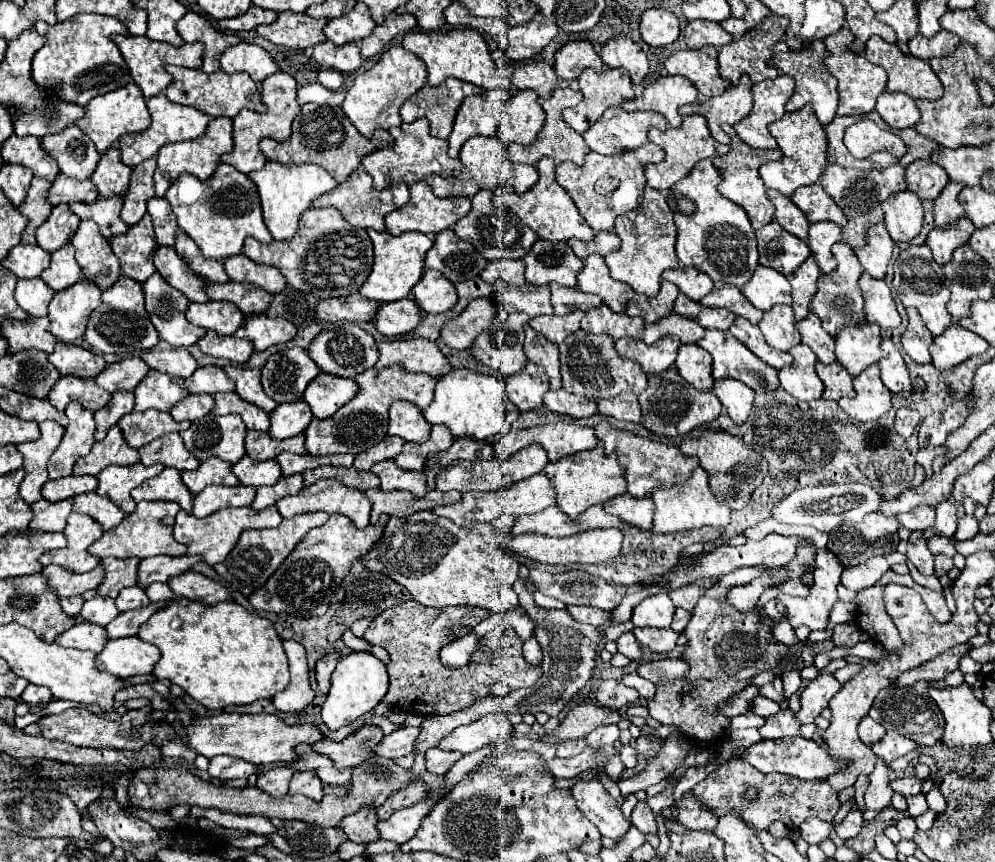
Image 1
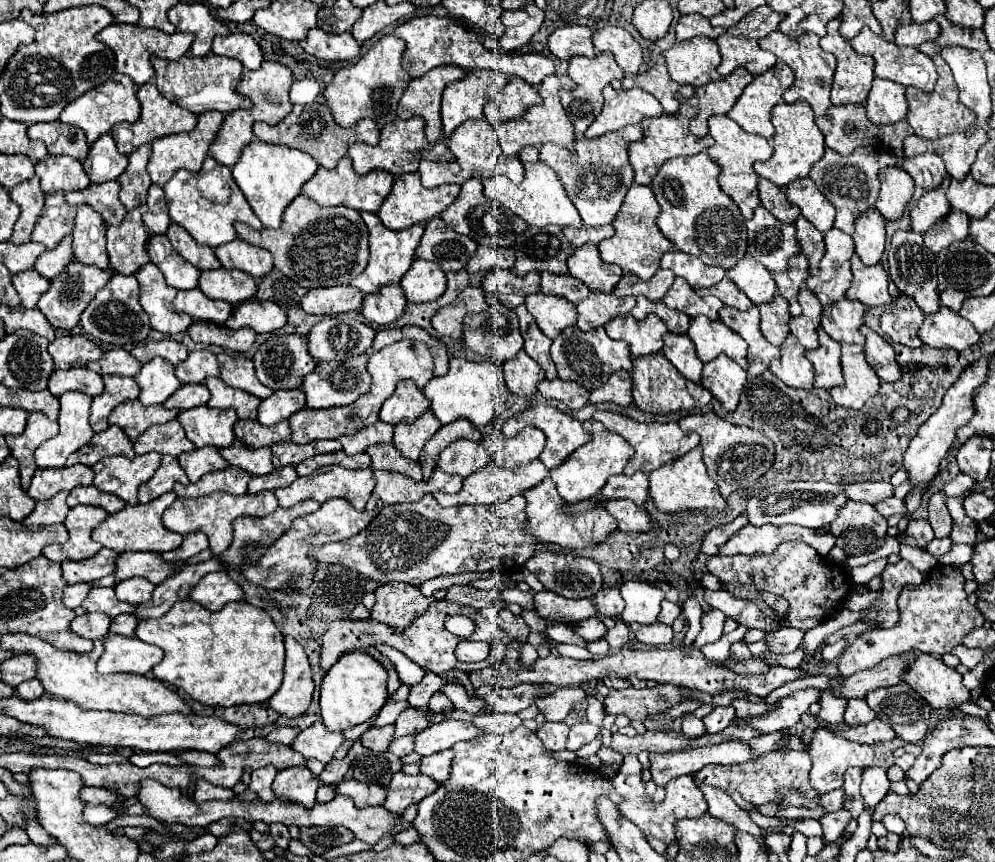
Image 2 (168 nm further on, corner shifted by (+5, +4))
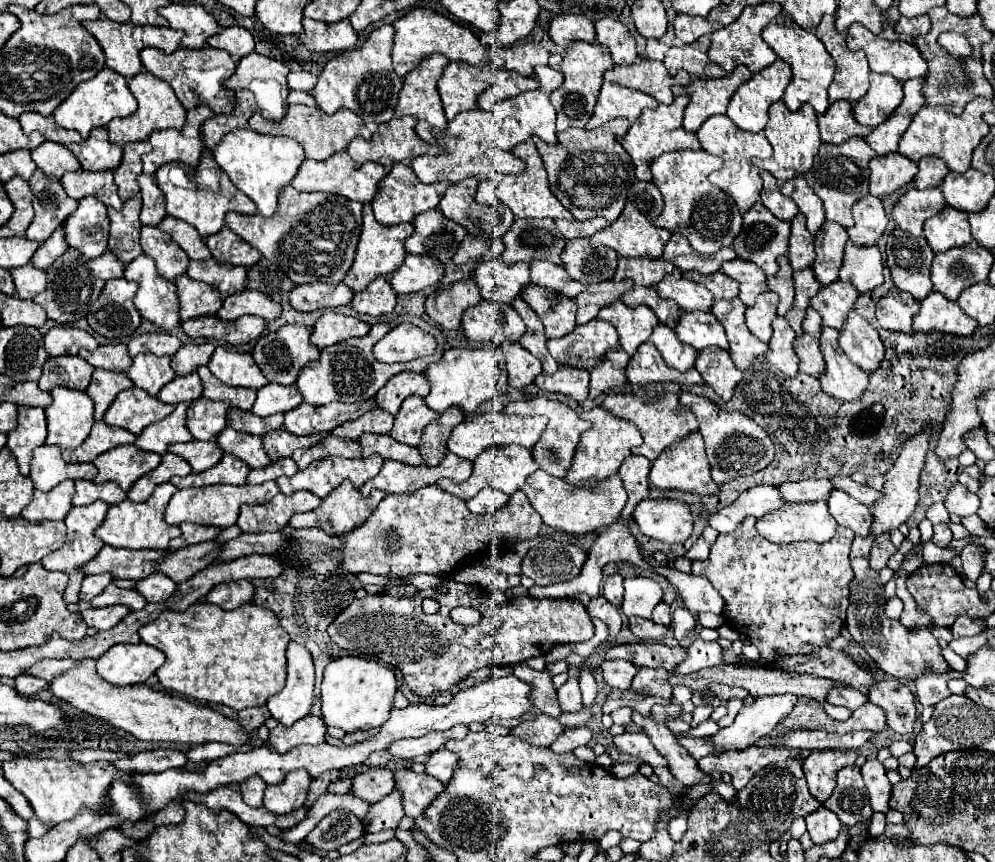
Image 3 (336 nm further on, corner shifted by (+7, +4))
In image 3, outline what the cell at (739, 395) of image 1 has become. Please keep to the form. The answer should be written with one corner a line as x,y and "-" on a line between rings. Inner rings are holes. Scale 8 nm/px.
721,348
701,350
695,360
695,370
701,374
703,382
707,382
723,400
733,396
733,388
741,380
741,370
733,366
729,352

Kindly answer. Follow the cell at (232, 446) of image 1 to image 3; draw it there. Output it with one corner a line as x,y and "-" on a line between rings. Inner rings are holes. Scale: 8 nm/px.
197,398
187,410
187,428
195,440
213,440
227,426
229,402

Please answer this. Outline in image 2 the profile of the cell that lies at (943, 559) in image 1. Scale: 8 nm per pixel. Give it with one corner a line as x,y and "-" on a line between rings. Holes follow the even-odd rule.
941,538
941,540
933,540
933,542
929,542
929,546
927,546
927,552
933,556
933,558
941,558
941,556
945,556
949,550
951,550
951,538

